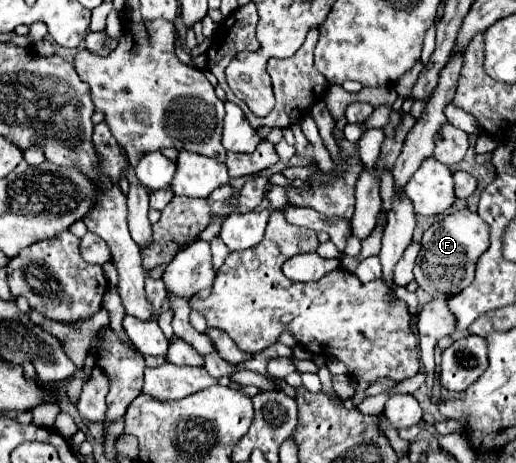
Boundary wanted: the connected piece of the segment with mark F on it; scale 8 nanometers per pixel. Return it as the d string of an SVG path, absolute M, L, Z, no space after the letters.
M461 209L451 215L445 215L441 217L441 221L431 225L421 239L421 251L415 263L415 281L431 297L449 299L461 293L467 285L471 285L471 281L475 279L477 259L487 247L489 247L489 227L477 213Z

